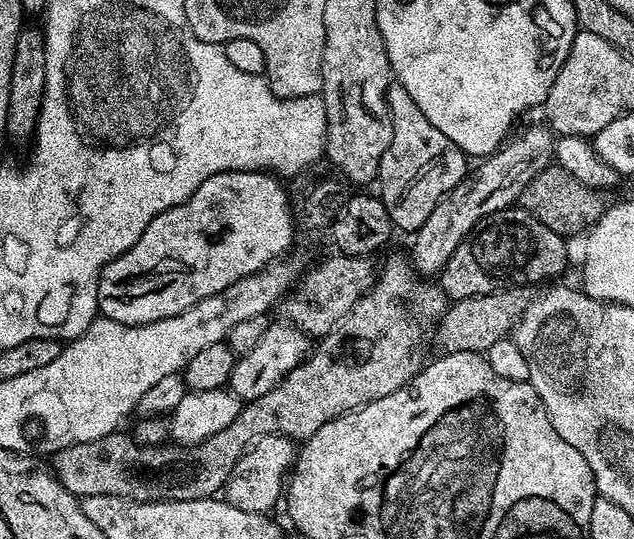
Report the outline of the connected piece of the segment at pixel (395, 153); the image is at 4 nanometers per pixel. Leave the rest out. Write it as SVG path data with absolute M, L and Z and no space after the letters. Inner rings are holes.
M396 80L390 81L385 99L389 105L389 114L393 118L393 131L391 144L387 144L387 152L383 152L383 160L377 169L376 181L381 182L379 197L398 231L416 232L423 220L431 216L435 204L439 204L439 200L443 200L443 196L447 196L451 188L455 188L465 179L467 155L455 143L447 140L447 136L443 136L443 132L439 132L439 128L435 128L435 124L431 124L427 116L423 116L423 112L419 112L419 104L411 100L411 92L407 92L407 88L403 88Z

